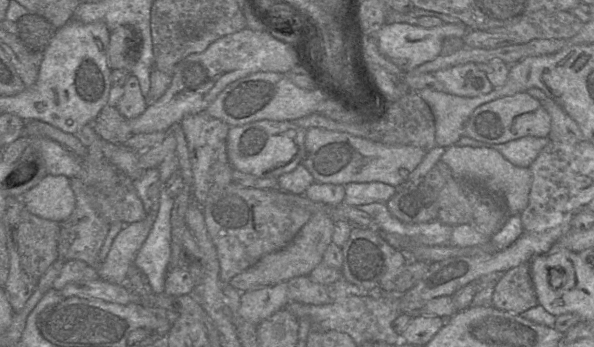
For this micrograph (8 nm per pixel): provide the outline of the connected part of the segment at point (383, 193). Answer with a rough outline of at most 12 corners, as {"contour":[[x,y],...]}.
{"contour":[[349,183],[343,203],[386,203],[396,187],[382,183]]}

